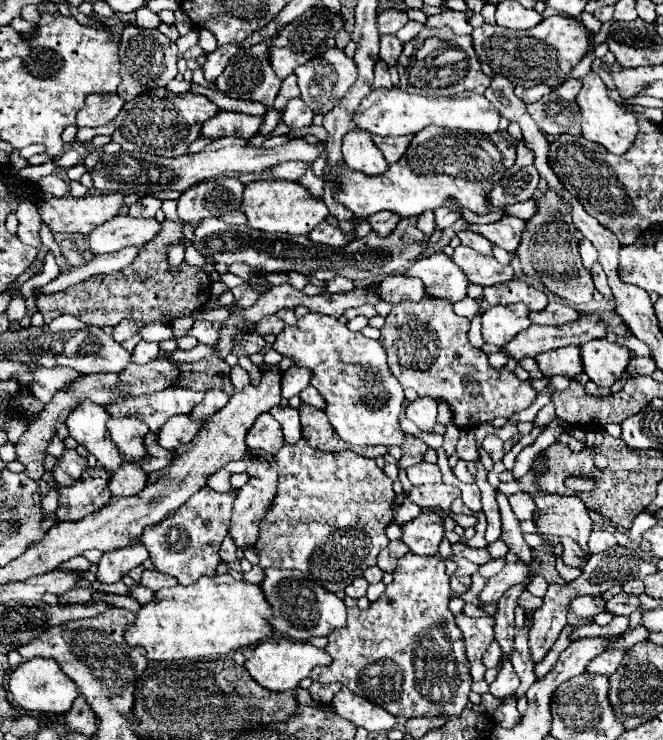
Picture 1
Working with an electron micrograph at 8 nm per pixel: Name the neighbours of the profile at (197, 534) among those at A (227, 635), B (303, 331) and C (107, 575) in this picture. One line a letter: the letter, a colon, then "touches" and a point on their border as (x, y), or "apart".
A: touches (195, 580)
B: apart
C: touches (145, 548)

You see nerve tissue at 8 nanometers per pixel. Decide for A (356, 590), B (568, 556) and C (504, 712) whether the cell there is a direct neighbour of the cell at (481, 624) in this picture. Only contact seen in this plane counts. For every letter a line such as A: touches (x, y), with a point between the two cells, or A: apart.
A: apart
B: apart
C: apart

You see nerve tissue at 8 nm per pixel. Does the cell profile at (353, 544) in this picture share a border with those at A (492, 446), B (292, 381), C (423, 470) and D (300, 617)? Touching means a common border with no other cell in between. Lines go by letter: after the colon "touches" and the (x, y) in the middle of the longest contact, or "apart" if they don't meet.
A: apart
B: apart
C: apart
D: touches (302, 574)

